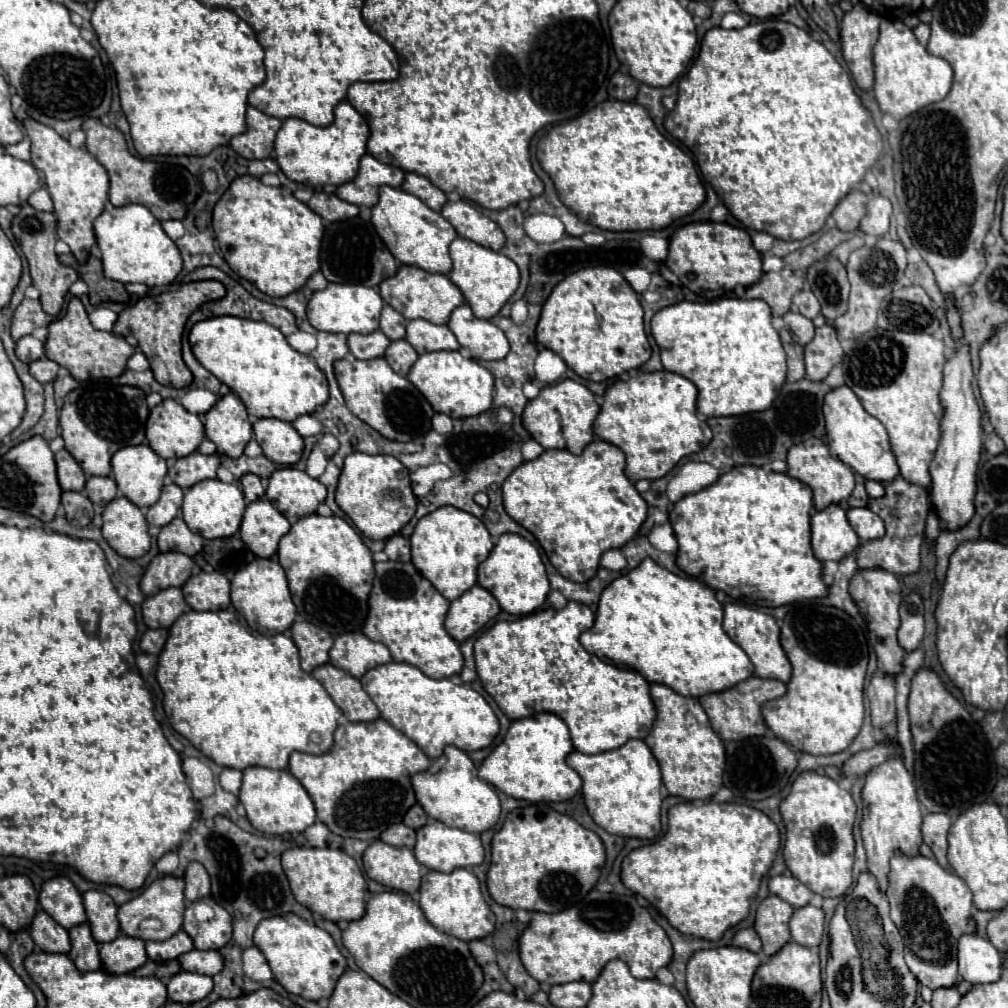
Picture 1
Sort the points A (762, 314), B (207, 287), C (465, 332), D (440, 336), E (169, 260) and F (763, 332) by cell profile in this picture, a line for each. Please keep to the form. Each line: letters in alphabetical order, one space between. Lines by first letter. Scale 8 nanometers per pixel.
A F
B
C
D
E

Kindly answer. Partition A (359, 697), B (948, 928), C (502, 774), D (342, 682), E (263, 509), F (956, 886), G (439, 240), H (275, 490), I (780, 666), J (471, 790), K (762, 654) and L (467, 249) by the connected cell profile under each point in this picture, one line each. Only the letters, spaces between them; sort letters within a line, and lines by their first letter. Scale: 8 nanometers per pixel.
A D
B F
C
E
G
H
I K
J
L

